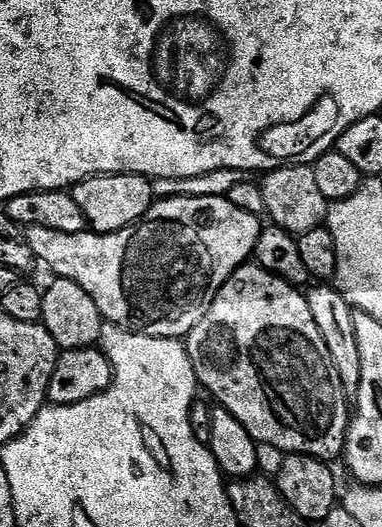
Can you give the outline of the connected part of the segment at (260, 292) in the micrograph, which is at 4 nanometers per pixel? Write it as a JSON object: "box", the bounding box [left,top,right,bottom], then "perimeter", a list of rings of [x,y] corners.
{"box":[185,264,351,460],"perimeter":[[[246,264],[238,268],[231,277],[219,288],[215,300],[211,300],[211,308],[207,308],[207,316],[195,324],[195,328],[187,335],[185,350],[189,353],[191,364],[195,368],[200,389],[210,394],[208,397],[214,403],[221,405],[225,410],[251,432],[251,436],[258,444],[275,444],[275,448],[282,450],[284,454],[306,454],[326,460],[340,459],[345,448],[345,434],[349,431],[349,420],[351,417],[351,398],[345,393],[343,380],[339,380],[339,372],[335,372],[335,364],[331,360],[331,352],[327,352],[327,343],[319,333],[318,326],[311,316],[309,299],[298,287],[291,285],[287,280],[275,276],[262,266]]]}

